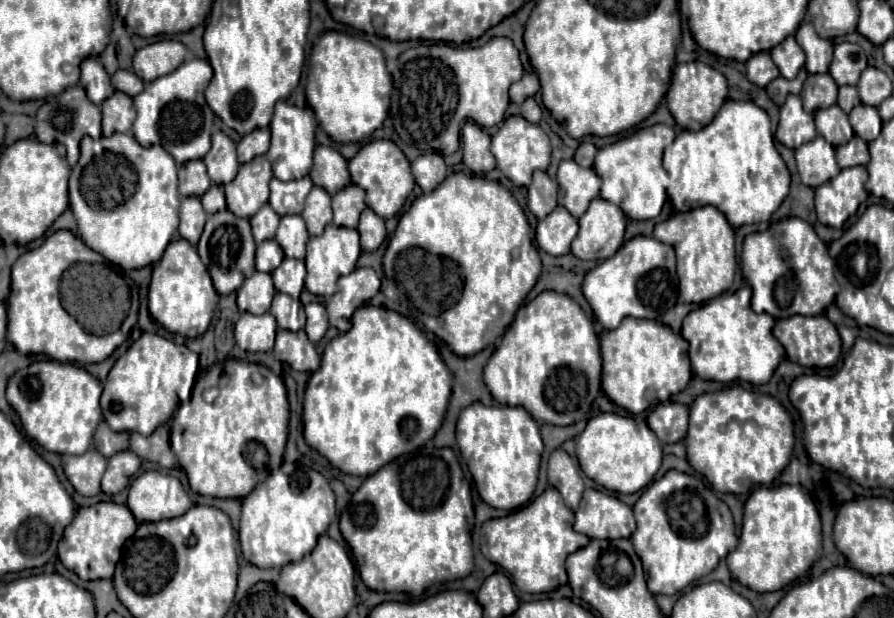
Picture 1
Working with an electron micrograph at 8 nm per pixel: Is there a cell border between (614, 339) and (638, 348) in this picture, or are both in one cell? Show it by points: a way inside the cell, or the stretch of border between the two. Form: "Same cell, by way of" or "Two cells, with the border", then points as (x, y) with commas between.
Same cell, by way of (623, 349)

